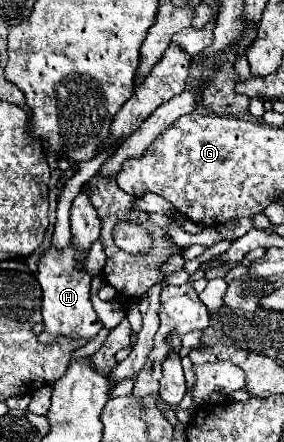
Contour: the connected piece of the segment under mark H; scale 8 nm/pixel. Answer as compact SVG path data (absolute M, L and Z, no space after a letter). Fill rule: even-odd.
M72 242L64 248L58 250L54 244L50 244L48 252L40 256L38 262L38 282L42 286L42 322L44 322L44 332L40 334L42 344L52 342L58 334L70 336L70 338L94 338L98 330L102 328L102 322L98 314L94 312L94 306L90 302L90 282L92 276L84 274L80 270L80 264L88 258L88 252L78 250Z

